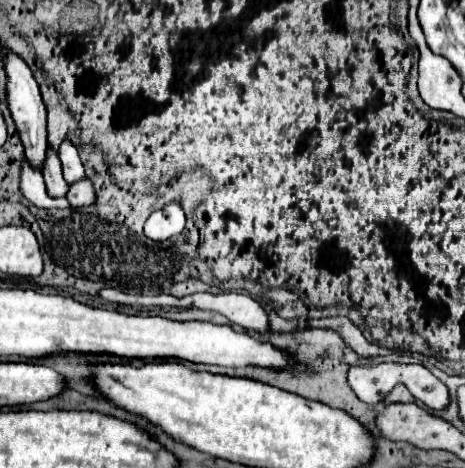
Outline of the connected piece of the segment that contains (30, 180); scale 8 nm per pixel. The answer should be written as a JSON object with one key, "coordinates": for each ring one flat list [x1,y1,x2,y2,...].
{"coordinates":[[26,160,22,164,22,194,38,208,70,208,66,198,50,198,44,188,44,178]]}

